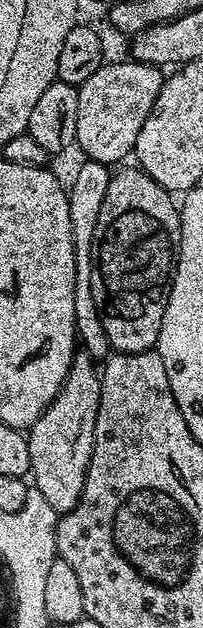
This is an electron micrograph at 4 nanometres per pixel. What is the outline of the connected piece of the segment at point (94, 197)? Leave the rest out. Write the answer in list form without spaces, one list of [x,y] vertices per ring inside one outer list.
[[[83,159],[74,181],[68,184],[68,214],[72,218],[72,238],[76,254],[76,330],[81,347],[95,358],[111,355],[108,334],[104,334],[104,322],[100,322],[100,310],[96,310],[96,298],[92,298],[92,238],[96,230],[96,218],[100,218],[100,206],[104,206],[104,194],[112,172],[109,167],[95,160]]]

